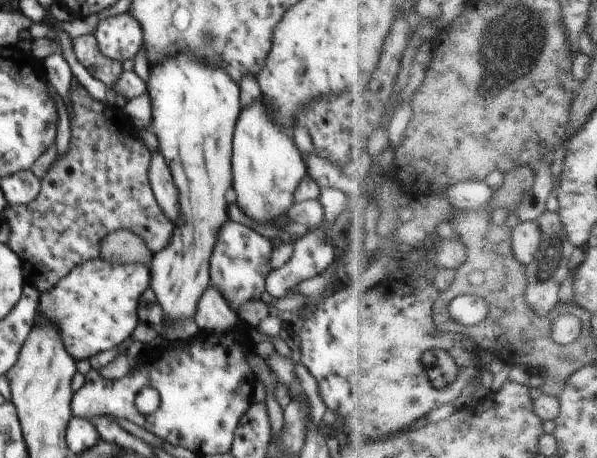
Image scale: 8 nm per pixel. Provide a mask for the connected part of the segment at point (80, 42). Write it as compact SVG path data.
M94 34L71 38L74 55L84 65L88 73L108 88L114 88L122 73L122 62L106 57L99 49Z

